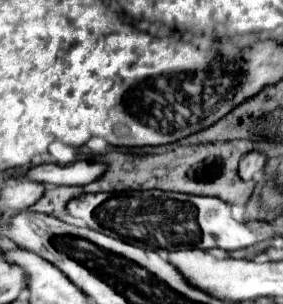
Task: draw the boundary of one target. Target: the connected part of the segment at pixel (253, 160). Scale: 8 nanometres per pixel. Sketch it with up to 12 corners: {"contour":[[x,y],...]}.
{"contour":[[250,150],[240,160],[238,174],[250,180],[266,164],[262,150]]}

